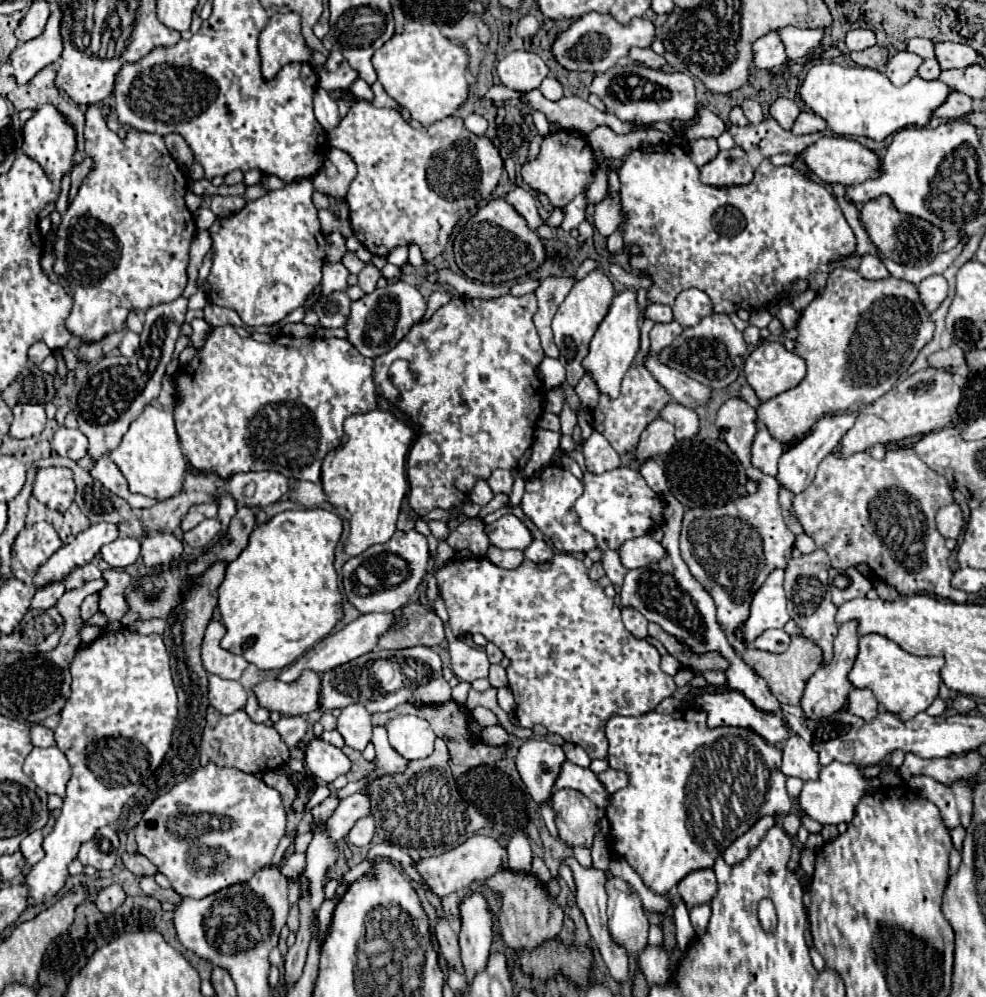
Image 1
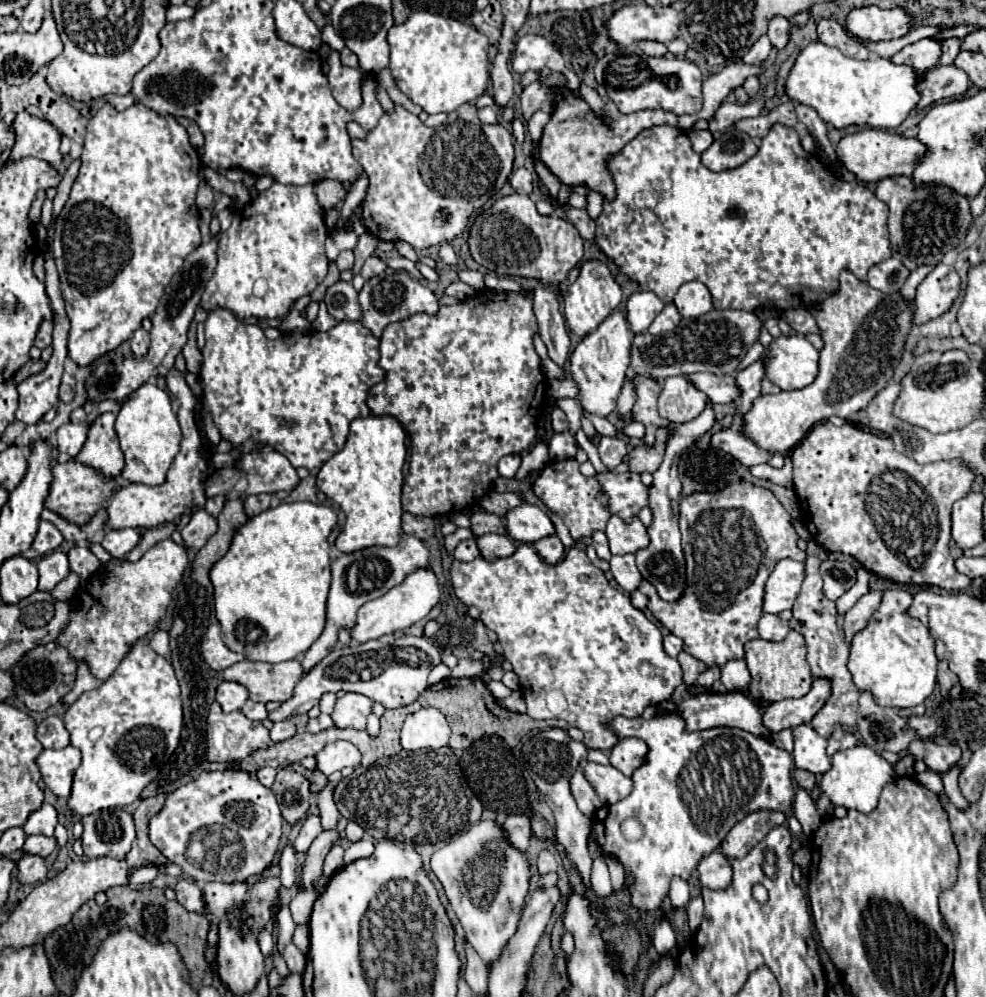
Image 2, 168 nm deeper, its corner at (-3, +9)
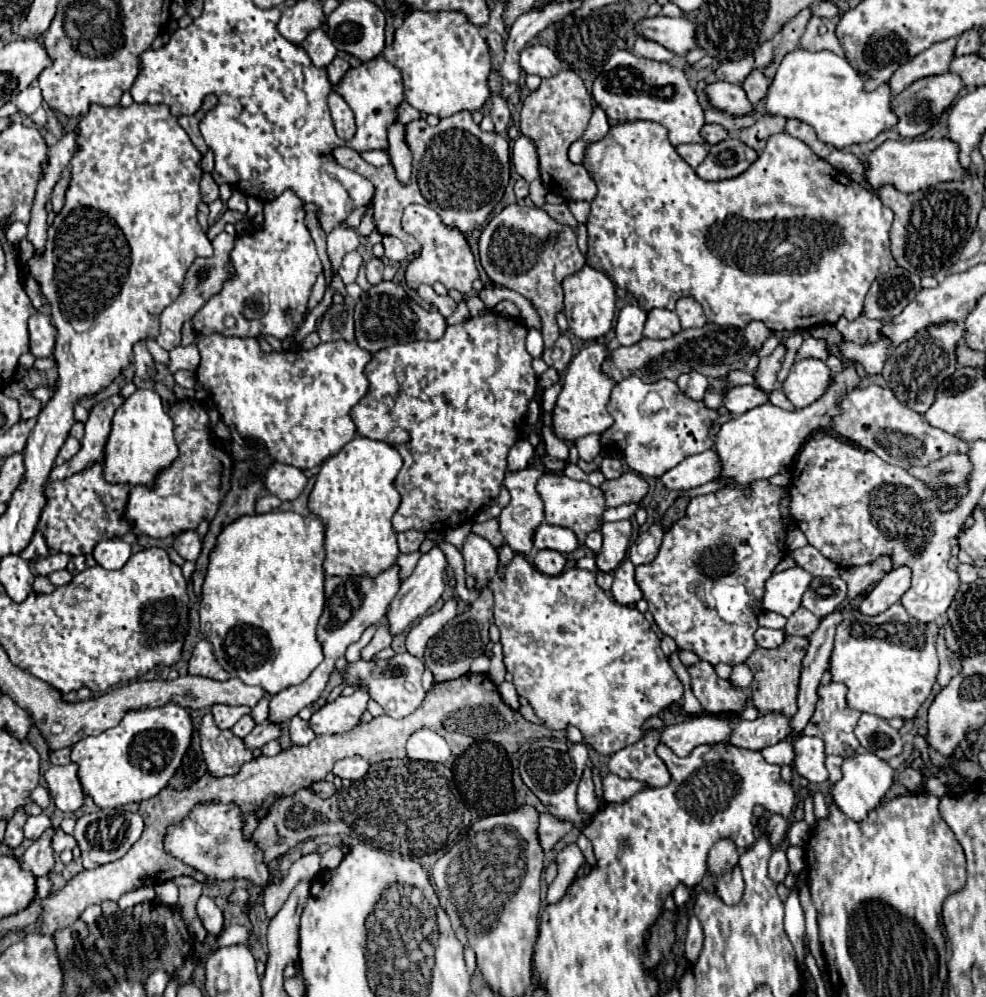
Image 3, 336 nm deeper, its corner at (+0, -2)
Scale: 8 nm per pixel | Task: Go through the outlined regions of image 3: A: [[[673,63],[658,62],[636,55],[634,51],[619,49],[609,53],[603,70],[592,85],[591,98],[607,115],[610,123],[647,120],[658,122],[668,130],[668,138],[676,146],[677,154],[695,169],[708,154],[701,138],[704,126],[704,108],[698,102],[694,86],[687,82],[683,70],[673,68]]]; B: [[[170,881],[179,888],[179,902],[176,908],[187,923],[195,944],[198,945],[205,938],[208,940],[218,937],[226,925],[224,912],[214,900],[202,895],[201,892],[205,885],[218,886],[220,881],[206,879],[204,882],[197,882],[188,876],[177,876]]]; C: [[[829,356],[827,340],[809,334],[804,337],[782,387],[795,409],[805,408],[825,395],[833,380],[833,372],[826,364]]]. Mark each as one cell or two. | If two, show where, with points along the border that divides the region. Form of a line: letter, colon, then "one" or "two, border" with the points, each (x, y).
A: two, border (704, 145), (698, 142), (686, 142), (680, 143), (676, 147)
B: two, border (201, 894), (196, 902), (195, 911), (209, 937)
C: two, border (825, 361), (815, 357), (808, 357), (794, 363)

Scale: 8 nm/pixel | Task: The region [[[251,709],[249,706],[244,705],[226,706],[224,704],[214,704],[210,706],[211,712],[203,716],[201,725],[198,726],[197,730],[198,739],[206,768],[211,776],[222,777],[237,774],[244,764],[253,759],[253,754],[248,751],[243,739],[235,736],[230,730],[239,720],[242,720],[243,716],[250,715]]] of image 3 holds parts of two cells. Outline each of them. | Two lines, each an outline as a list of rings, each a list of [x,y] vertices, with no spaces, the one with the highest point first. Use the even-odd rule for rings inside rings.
[[[214,704],[210,706],[210,714],[213,715],[215,724],[220,730],[228,730],[233,728],[239,720],[245,715],[250,715],[251,709],[249,706],[226,706],[224,704]]]
[[[210,713],[202,718],[198,726],[198,739],[206,768],[211,776],[231,776],[240,772],[253,754],[230,729],[220,730]]]

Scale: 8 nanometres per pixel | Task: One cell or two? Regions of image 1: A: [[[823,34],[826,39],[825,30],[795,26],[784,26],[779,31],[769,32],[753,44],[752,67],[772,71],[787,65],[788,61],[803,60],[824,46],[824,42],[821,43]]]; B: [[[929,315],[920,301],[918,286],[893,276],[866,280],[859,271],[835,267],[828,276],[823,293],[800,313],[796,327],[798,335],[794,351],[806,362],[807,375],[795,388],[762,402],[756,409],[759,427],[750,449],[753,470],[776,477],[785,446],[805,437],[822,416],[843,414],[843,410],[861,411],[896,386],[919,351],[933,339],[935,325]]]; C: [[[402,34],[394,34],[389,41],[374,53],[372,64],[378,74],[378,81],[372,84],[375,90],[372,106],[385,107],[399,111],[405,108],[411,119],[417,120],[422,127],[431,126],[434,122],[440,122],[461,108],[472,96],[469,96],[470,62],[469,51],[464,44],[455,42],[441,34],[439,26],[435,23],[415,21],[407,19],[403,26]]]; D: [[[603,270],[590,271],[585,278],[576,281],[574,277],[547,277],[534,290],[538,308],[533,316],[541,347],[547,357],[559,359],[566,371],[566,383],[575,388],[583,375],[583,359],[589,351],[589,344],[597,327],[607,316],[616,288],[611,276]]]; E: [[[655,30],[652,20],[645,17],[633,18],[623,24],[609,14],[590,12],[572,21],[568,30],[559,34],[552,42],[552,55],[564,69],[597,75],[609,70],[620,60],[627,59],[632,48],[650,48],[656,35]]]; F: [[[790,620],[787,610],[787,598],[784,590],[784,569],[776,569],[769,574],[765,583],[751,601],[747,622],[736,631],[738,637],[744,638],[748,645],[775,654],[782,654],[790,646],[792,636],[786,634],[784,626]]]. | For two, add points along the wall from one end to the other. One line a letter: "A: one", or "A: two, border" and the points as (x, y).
A: two, border (778, 31), (778, 38), (784, 47), (787, 61)
B: two, border (759, 426), (761, 424), (764, 426), (784, 446)
C: two, border (378, 81), (389, 95), (401, 107)
D: two, border (576, 281), (556, 308), (551, 321), (553, 340), (559, 352), (558, 358)
E: one
F: two, border (783, 629), (765, 629), (751, 644)

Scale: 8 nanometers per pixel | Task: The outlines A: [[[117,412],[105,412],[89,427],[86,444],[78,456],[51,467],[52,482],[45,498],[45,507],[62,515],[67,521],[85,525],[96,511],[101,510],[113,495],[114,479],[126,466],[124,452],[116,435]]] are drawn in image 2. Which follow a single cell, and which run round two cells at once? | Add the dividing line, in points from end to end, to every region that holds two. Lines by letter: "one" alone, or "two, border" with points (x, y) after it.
A: two, border (74, 459), (93, 468), (103, 478), (113, 480)

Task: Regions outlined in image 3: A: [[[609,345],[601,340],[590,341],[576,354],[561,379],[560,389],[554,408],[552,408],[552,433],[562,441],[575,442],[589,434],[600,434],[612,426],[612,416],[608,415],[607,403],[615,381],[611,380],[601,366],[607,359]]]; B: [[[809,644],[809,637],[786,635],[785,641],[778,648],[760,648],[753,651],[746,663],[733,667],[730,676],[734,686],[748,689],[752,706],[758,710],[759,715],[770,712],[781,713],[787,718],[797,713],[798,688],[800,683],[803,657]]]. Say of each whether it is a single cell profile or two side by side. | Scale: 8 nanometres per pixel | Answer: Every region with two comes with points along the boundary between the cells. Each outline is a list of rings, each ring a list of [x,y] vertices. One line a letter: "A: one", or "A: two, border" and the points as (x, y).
A: one
B: two, border (745, 663), (753, 675), (749, 689)

